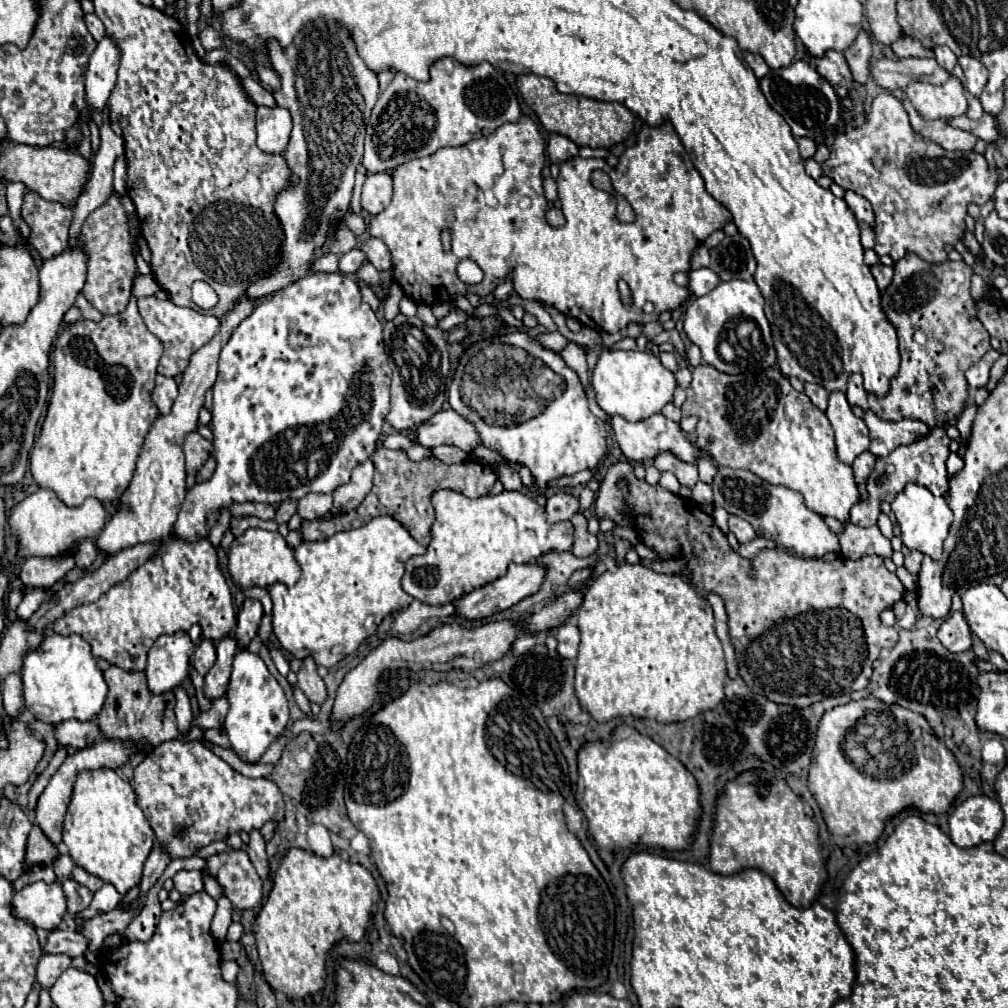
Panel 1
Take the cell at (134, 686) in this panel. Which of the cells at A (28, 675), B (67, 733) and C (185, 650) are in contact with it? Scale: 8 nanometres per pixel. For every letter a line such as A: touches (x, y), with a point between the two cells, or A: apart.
A: touches (106, 695)
B: touches (99, 728)
C: touches (151, 690)

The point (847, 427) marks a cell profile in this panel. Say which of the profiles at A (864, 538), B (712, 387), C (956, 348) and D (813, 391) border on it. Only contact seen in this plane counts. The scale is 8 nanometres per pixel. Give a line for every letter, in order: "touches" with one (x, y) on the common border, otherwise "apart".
A: apart
B: touches (834, 441)
C: touches (846, 399)
D: touches (827, 401)

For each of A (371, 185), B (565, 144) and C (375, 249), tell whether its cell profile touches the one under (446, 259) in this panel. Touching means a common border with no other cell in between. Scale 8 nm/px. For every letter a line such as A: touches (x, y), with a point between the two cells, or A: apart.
A: touches (391, 198)
B: touches (545, 153)
C: touches (386, 246)

